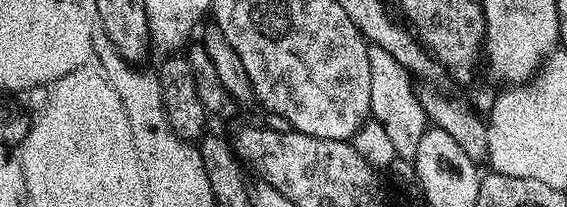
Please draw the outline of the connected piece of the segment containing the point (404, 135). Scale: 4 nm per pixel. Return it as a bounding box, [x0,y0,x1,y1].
[368,45,430,159]

